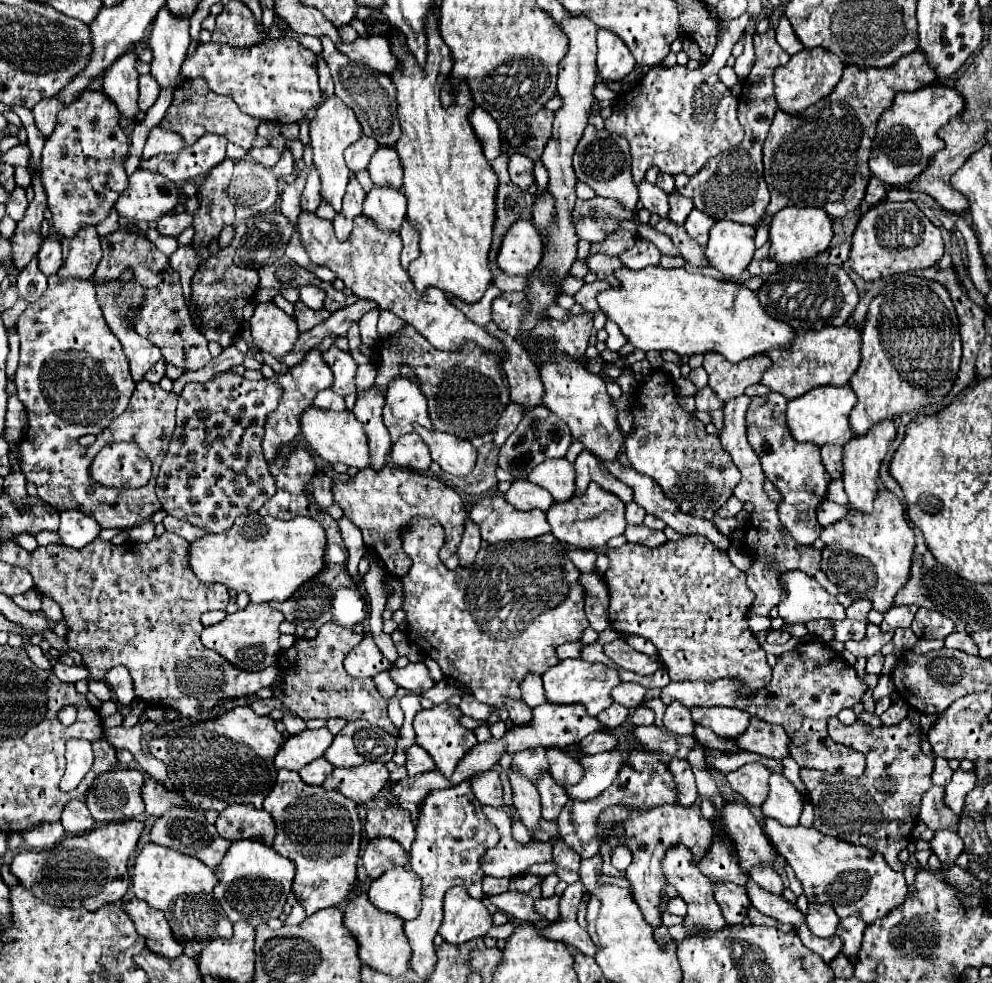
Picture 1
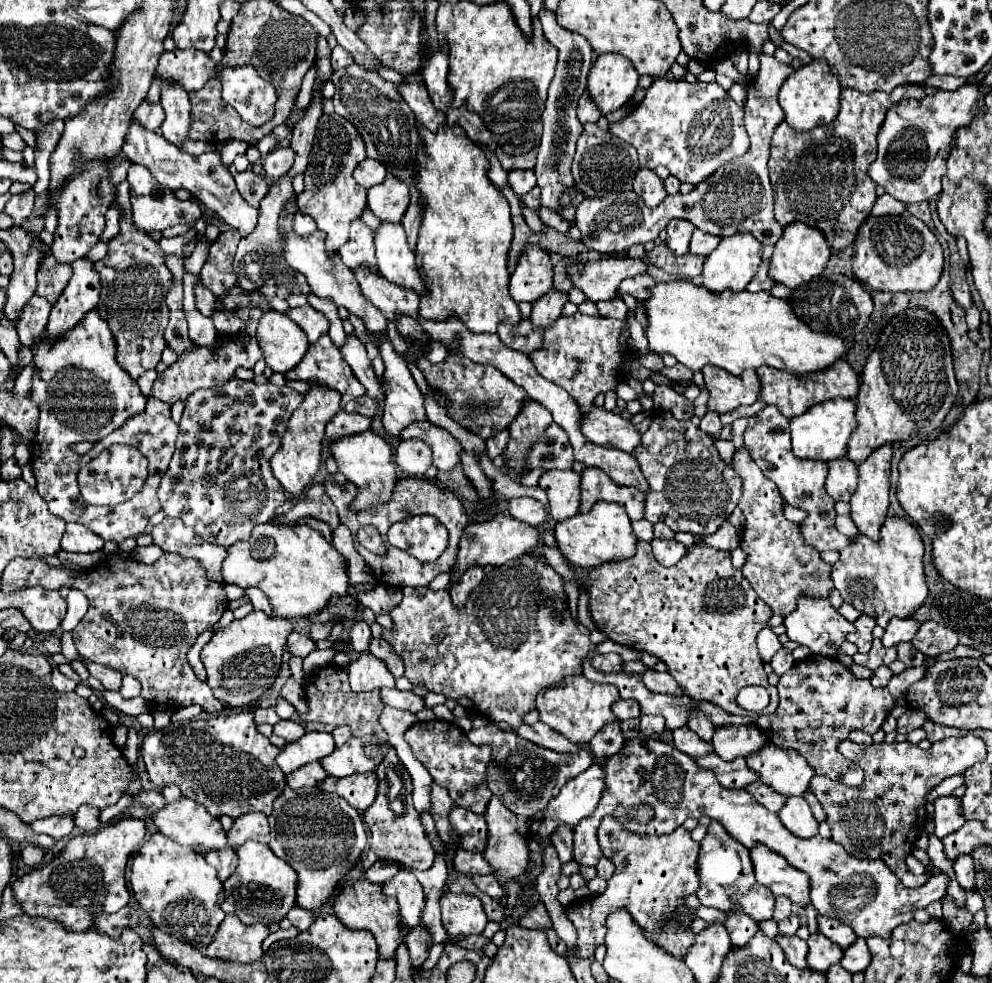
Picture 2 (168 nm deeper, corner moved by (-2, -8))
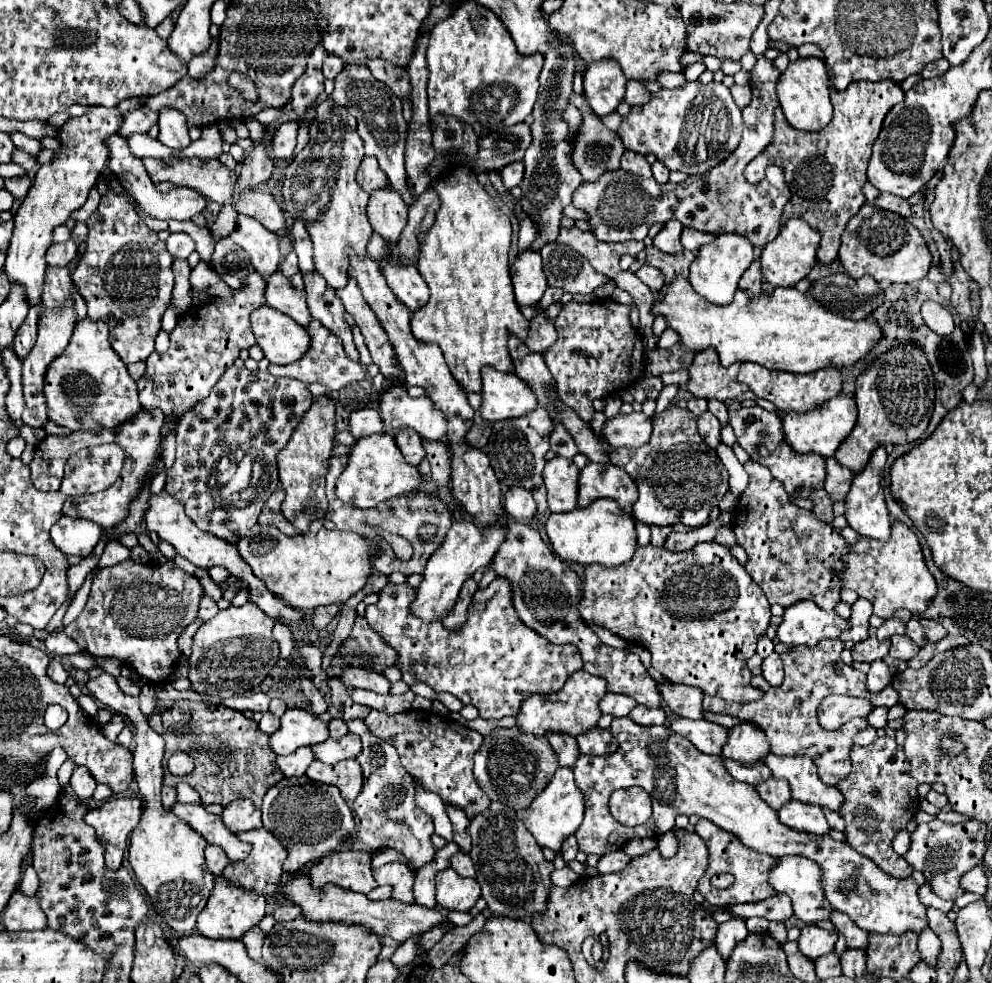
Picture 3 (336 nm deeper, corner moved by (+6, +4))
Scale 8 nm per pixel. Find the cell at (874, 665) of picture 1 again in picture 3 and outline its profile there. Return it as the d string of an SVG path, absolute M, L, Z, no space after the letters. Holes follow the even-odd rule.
M874 661L870 665L870 671L868 671L866 687L868 687L870 693L878 693L878 691L882 691L884 687L890 685L890 679L892 679L892 673L890 673L888 665L884 661Z

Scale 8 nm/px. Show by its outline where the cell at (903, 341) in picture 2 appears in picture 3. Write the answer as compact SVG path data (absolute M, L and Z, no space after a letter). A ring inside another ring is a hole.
M900 343L896 349L888 351L856 379L854 399L858 405L858 425L854 427L854 433L846 437L842 449L834 453L834 459L852 473L860 473L874 449L916 443L924 435L932 417L934 391L930 365L926 365L926 357L922 357L922 351L916 345Z

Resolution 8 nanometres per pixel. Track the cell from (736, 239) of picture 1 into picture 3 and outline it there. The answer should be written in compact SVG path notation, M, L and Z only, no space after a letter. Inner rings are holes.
M722 233L718 235L710 245L704 245L694 263L690 265L690 285L698 295L702 295L710 303L718 305L728 305L734 299L734 293L738 289L738 281L742 273L750 267L752 263L752 245L746 241L746 237L736 237L734 233Z

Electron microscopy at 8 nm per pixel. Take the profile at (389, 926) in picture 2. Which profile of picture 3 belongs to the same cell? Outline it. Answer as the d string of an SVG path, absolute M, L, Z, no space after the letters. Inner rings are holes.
M338 851L328 853L310 867L310 879L314 887L334 883L348 891L370 893L378 883L372 877L372 855L366 851Z

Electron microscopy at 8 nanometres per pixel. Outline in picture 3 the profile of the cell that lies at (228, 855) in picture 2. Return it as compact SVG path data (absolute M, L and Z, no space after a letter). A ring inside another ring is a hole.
M216 845L206 847L206 867L212 875L220 875L228 863L230 861L228 861L226 853L220 847L216 847Z

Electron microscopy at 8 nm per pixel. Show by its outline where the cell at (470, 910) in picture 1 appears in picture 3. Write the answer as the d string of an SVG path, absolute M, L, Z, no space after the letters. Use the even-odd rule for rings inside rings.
M452 867L436 873L436 899L444 909L468 911L480 897L480 885L476 879L460 877Z

